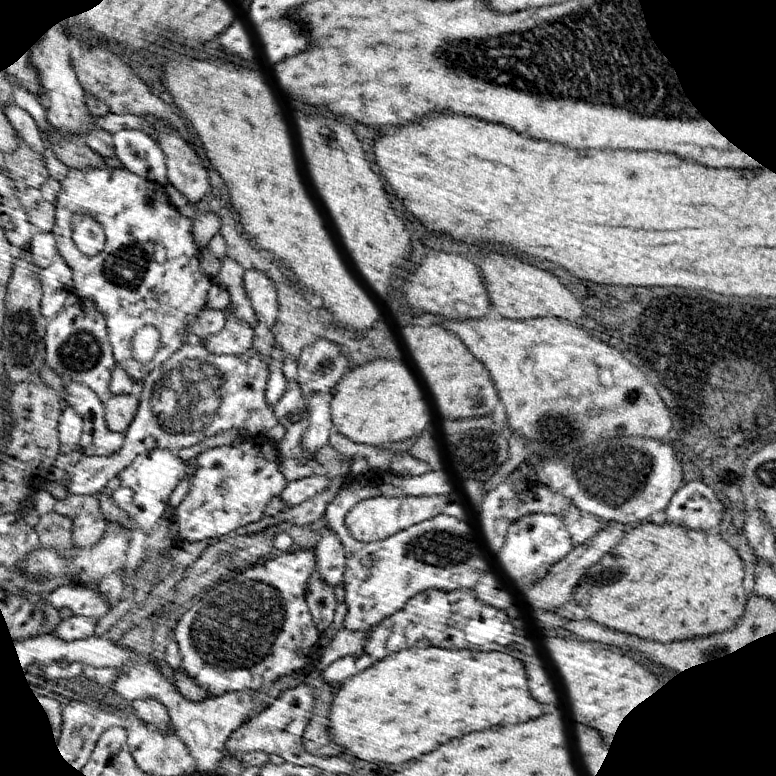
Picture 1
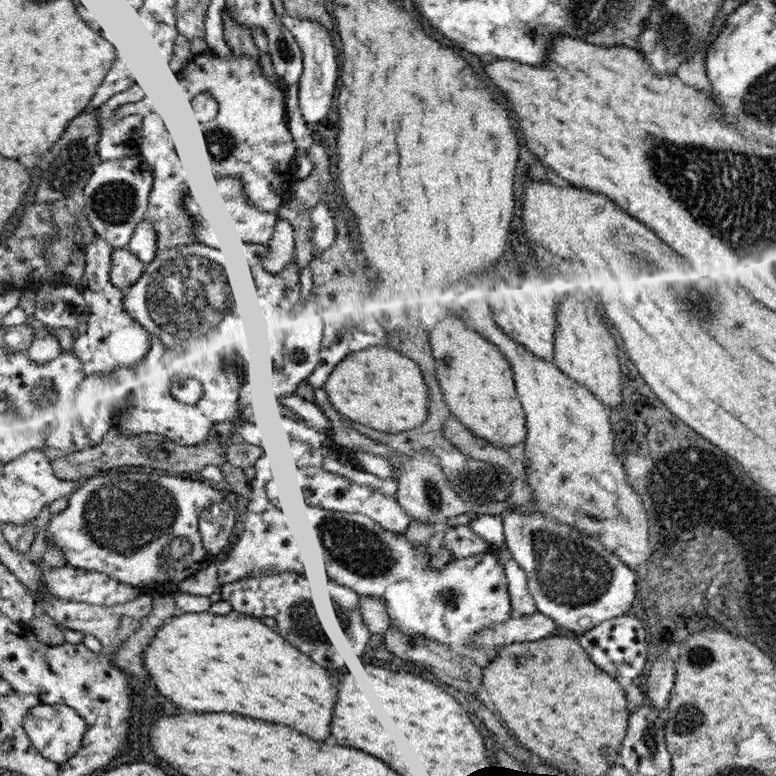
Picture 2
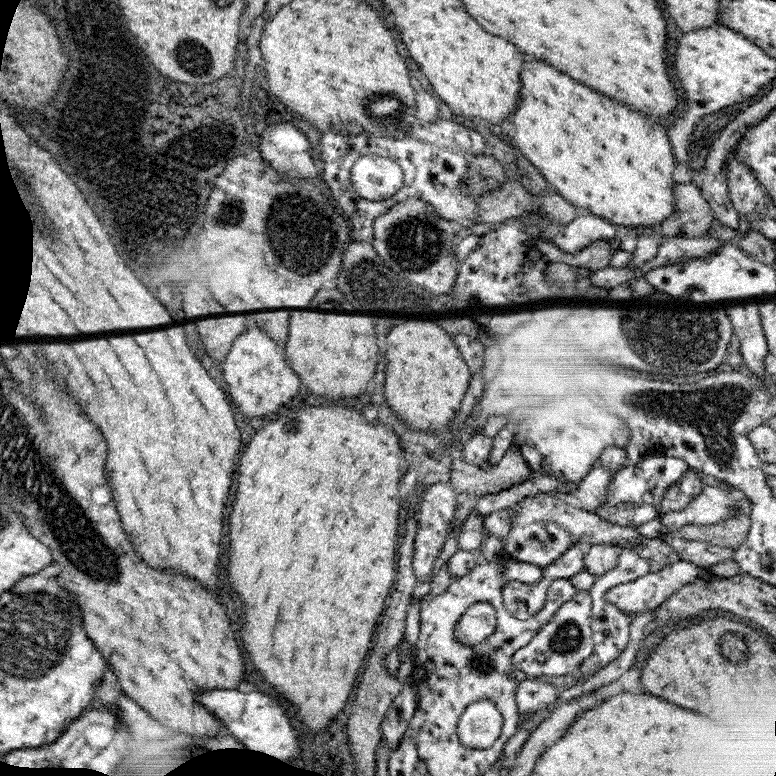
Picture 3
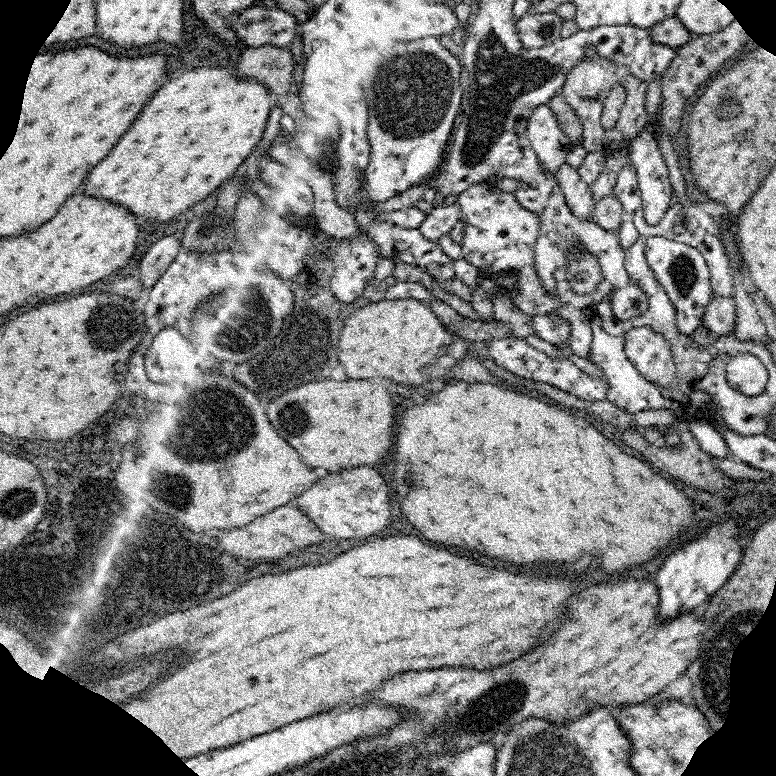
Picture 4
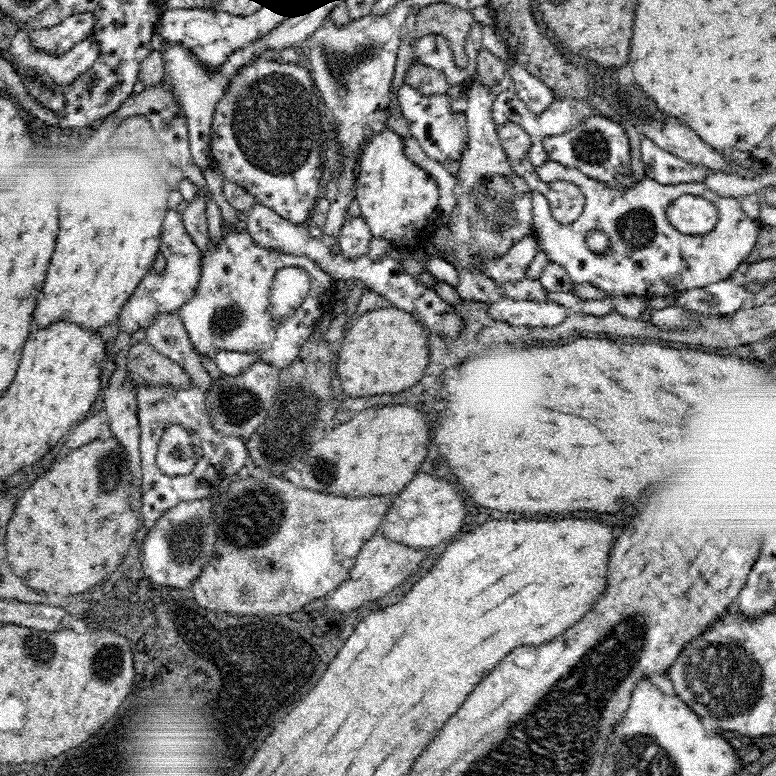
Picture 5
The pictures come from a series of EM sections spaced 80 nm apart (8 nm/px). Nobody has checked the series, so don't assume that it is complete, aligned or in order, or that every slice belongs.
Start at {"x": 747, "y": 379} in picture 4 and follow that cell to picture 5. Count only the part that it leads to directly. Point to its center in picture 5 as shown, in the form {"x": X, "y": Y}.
{"x": 692, "y": 216}

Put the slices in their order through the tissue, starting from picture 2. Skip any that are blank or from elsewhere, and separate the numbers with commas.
2, 1, 5, 3, 4

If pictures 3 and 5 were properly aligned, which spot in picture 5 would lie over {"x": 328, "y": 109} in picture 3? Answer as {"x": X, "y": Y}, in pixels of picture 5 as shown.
{"x": 124, "y": 517}

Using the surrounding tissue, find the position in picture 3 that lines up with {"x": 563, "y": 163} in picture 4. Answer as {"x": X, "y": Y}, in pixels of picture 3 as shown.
{"x": 640, "y": 498}

